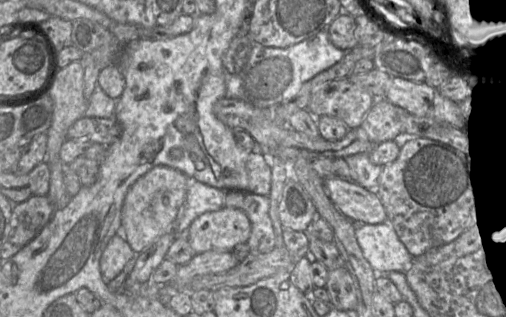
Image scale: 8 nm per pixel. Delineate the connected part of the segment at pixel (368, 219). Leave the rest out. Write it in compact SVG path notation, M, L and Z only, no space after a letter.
M338 176L325 179L324 186L336 208L355 225L381 224L388 220L376 191Z

